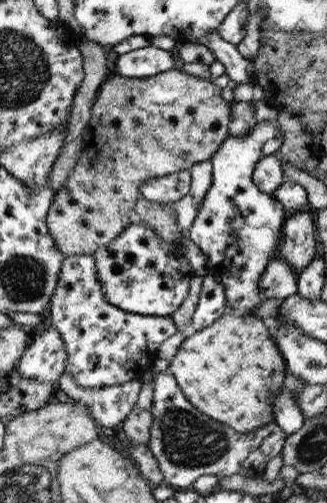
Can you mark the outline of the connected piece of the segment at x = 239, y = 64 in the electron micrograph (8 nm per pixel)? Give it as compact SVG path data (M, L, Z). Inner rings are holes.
M209 31L204 37L201 37L198 44L205 45L212 50L216 59L225 67L225 74L235 83L251 83L251 75L255 67L252 61L244 58L236 49L236 45L224 41L220 34L215 31Z

